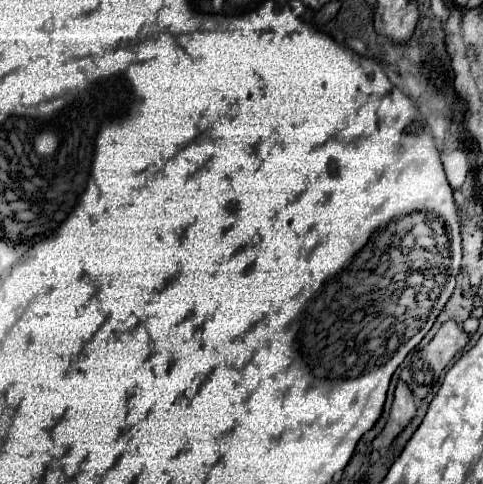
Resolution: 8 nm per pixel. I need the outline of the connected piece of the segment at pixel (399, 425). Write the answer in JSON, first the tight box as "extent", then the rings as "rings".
{"extent":[373,381,417,449],"rings":[[[399,381],[397,389],[395,389],[395,401],[391,407],[389,421],[387,421],[383,433],[373,441],[373,447],[375,449],[389,447],[393,443],[393,439],[409,425],[409,421],[415,417],[415,413],[417,413],[415,397],[413,397],[411,389],[403,381]]]}

